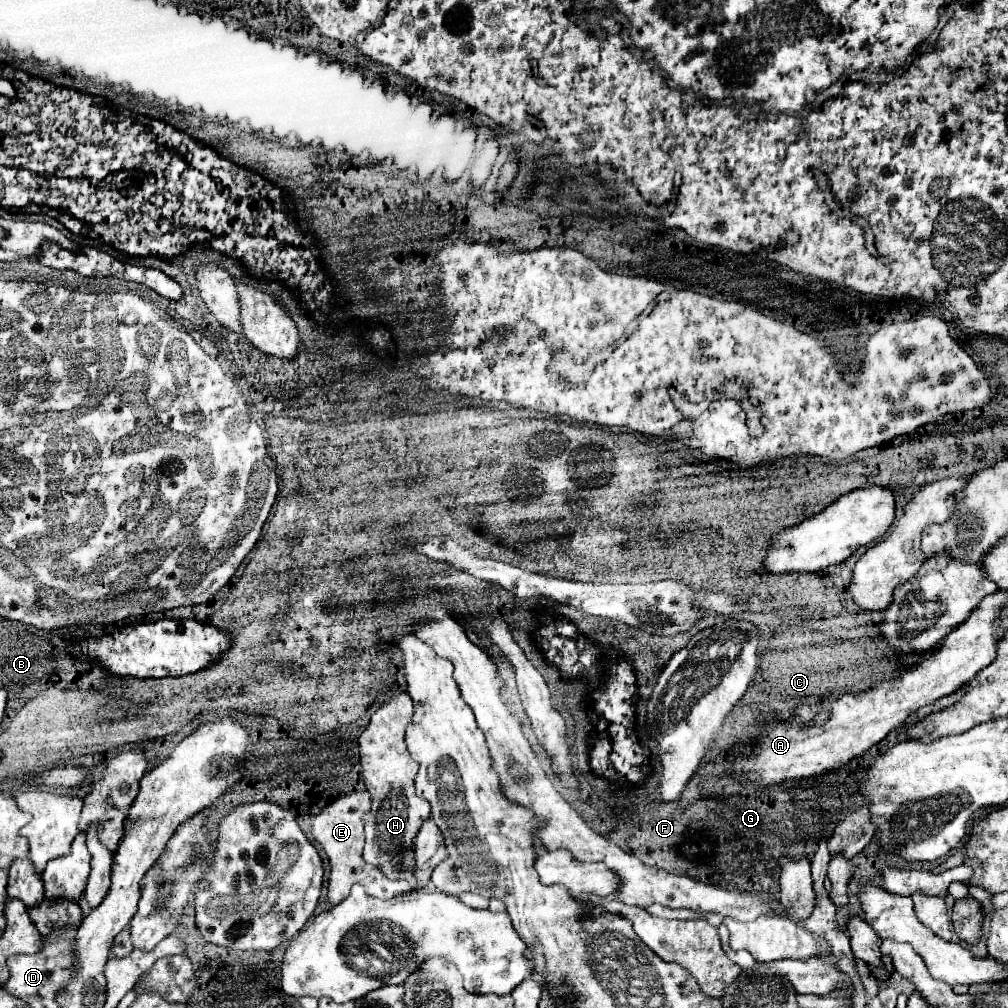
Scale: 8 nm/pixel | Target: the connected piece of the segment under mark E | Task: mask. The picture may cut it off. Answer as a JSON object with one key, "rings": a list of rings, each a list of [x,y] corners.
{"rings":[[[352,792],[338,796],[330,800],[318,816],[314,816],[312,836],[314,840],[324,848],[328,860],[330,860],[330,890],[328,890],[328,902],[330,906],[340,904],[344,898],[348,898],[350,888],[354,884],[362,884],[366,888],[368,896],[374,898],[392,898],[398,894],[404,894],[410,890],[408,882],[396,882],[388,880],[376,866],[370,866],[362,860],[362,838],[364,838],[364,822],[362,816],[368,812],[370,798],[368,792]]]}

